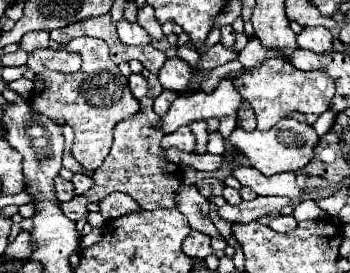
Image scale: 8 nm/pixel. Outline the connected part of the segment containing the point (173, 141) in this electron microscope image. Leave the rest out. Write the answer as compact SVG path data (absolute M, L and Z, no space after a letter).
M181 127L181 129L177 129L177 131L169 133L169 135L163 135L161 145L165 149L177 147L181 151L193 151L195 149L195 137L193 137L193 133L191 133L189 127Z

